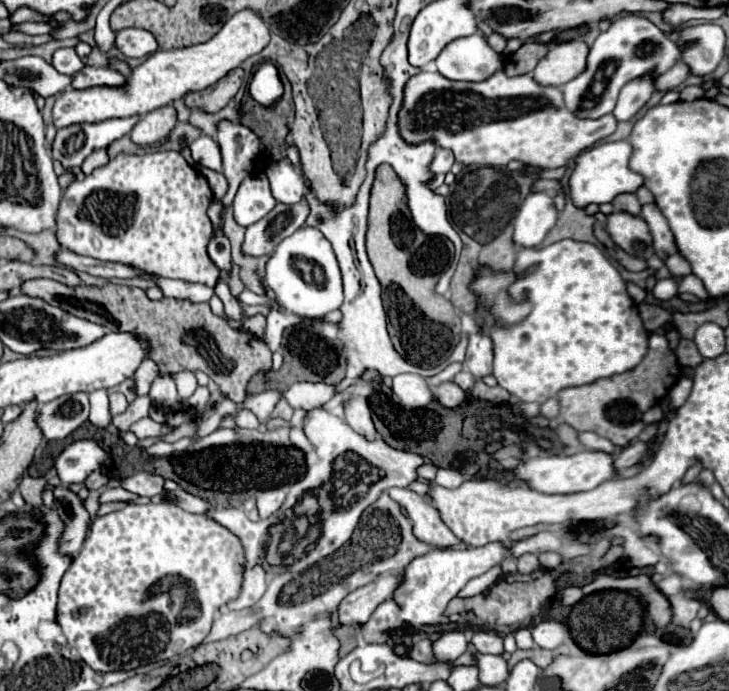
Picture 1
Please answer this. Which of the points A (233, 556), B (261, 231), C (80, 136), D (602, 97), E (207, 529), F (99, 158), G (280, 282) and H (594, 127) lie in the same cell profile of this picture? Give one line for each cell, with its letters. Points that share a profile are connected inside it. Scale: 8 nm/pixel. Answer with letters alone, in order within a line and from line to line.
A E
B
C
D
F
G
H

